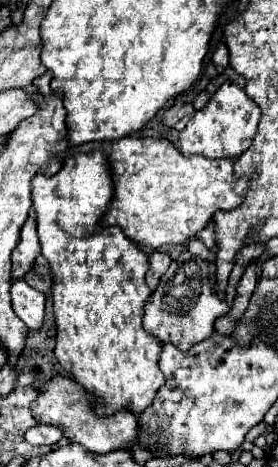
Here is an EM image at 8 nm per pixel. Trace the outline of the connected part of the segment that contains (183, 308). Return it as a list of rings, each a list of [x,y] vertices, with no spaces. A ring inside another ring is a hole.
[[[190,251],[180,253],[180,257],[170,263],[168,271],[162,275],[156,291],[144,307],[146,331],[150,331],[160,343],[174,343],[182,351],[188,351],[192,343],[198,343],[212,335],[214,321],[224,315],[230,305],[212,291],[208,275],[208,261]]]

